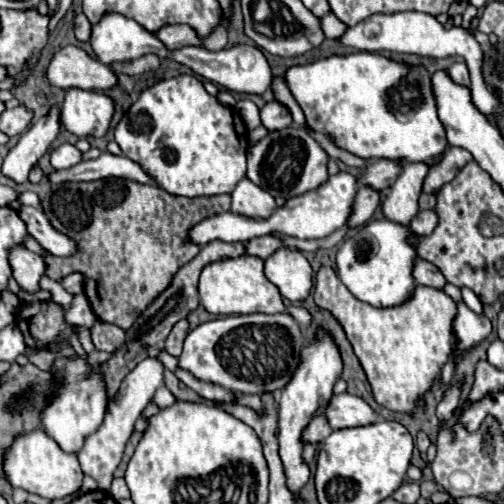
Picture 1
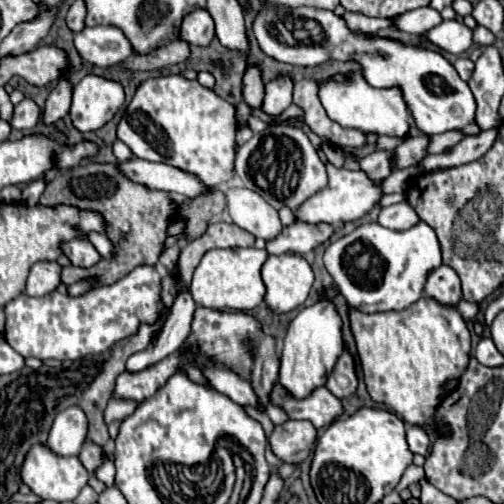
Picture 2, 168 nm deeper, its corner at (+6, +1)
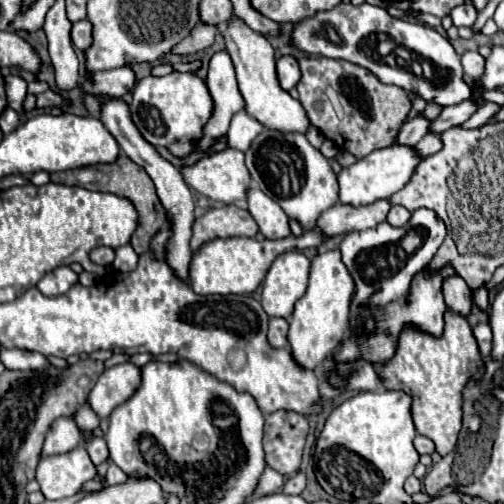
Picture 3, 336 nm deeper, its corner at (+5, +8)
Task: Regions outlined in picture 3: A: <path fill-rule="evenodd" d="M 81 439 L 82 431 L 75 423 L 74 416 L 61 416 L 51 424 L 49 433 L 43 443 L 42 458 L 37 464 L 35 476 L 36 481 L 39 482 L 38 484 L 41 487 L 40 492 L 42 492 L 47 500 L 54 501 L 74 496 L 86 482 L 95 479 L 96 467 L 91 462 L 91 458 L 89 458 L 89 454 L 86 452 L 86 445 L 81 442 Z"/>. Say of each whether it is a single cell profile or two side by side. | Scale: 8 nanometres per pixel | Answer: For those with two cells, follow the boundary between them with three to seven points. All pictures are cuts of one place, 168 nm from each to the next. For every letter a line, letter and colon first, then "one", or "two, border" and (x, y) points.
A: two, border (81, 442), (68, 451), (42, 457)

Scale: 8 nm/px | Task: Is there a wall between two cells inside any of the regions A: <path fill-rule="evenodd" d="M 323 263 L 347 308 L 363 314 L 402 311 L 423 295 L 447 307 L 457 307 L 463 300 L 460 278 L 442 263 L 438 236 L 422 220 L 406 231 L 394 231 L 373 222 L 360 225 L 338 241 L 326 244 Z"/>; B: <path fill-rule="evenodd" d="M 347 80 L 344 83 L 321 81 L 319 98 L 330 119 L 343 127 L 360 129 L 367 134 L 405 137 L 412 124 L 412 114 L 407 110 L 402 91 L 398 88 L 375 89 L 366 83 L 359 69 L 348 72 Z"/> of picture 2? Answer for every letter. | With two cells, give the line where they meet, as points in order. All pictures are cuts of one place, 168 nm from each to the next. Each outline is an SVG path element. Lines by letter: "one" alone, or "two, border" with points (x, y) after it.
A: two, border (442, 264), (426, 277), (423, 287), (424, 294)
B: one

